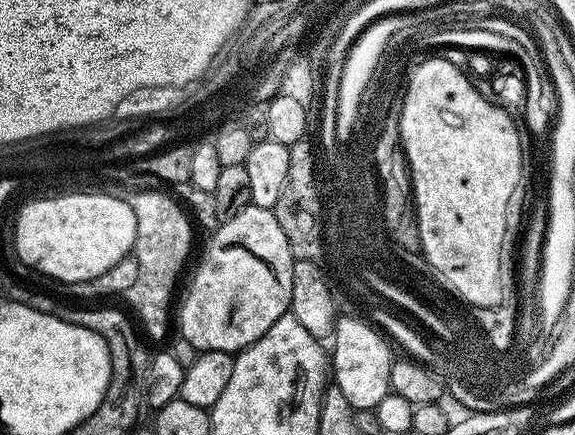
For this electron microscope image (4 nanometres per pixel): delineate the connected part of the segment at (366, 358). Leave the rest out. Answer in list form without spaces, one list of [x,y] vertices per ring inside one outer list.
[[[340,317],[335,323],[333,350],[333,382],[349,400],[352,410],[374,410],[391,393],[389,368],[393,361],[392,343],[371,322],[361,317]]]

